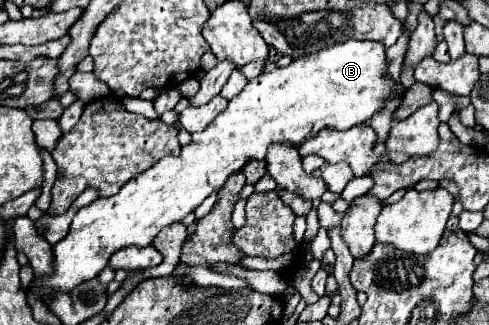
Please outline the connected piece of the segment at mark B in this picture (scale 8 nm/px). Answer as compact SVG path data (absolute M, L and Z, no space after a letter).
M346 40L296 58L286 68L274 68L270 74L264 72L252 78L208 130L192 134L192 142L182 148L180 156L162 158L146 172L130 178L118 194L98 198L80 208L66 238L52 244L52 274L34 278L26 292L36 300L44 300L58 290L74 290L82 282L96 278L116 250L152 244L164 226L180 222L204 198L220 190L228 174L240 170L252 158L262 160L268 144L286 142L300 146L326 126L350 130L366 124L388 100L394 96L402 98L404 92L402 82L388 76L386 48L372 40Z

